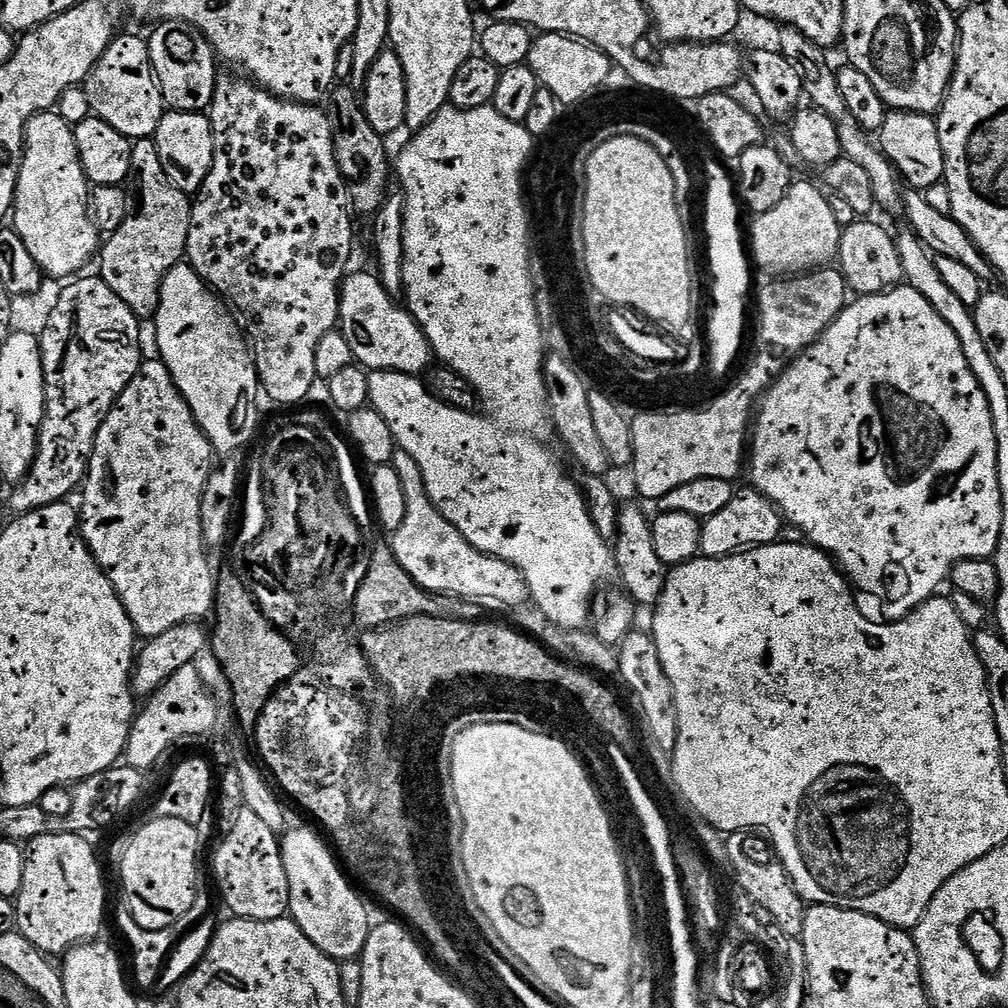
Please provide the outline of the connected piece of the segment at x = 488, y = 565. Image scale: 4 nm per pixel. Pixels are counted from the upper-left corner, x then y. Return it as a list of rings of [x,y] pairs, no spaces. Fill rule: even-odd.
[[[397,451],[390,466],[402,482],[402,494],[406,494],[406,518],[402,518],[400,529],[391,533],[390,547],[416,585],[428,592],[460,596],[484,606],[501,604],[504,608],[520,608],[524,603],[527,605],[528,587],[520,571],[510,566],[510,562],[487,556],[462,538],[460,531],[430,502],[418,462],[414,462],[410,454]]]

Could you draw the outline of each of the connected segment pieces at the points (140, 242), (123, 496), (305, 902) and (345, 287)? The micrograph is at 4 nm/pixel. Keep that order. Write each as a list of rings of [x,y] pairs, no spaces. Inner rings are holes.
[[[149,138],[147,140],[138,140],[133,143],[132,146],[132,157],[130,158],[130,170],[132,171],[130,177],[130,184],[136,187],[136,192],[140,197],[135,197],[134,200],[134,211],[126,218],[126,222],[122,222],[122,226],[118,226],[116,232],[111,233],[103,241],[102,247],[98,253],[98,264],[100,260],[100,272],[98,272],[99,279],[106,282],[106,286],[110,286],[110,290],[114,290],[114,294],[118,294],[118,298],[122,298],[122,302],[126,302],[126,306],[130,306],[130,310],[138,317],[141,321],[151,321],[156,315],[158,310],[158,302],[160,301],[160,287],[162,282],[166,278],[166,274],[171,270],[174,265],[181,263],[185,259],[188,251],[188,235],[190,234],[190,218],[192,217],[192,200],[190,199],[189,193],[178,190],[178,186],[174,186],[174,182],[170,182],[170,178],[166,174],[166,170],[162,166],[162,158],[158,158],[158,146],[156,145],[155,139]]]
[[[153,358],[145,359],[140,368],[134,374],[134,378],[126,386],[126,390],[116,399],[116,405],[110,410],[110,414],[102,422],[102,426],[96,435],[94,450],[88,460],[88,474],[84,477],[82,493],[84,492],[84,505],[79,505],[78,519],[80,522],[80,535],[92,552],[92,557],[98,562],[100,569],[107,574],[130,622],[136,627],[141,637],[151,638],[158,634],[166,634],[166,630],[174,630],[174,626],[182,626],[193,622],[203,621],[204,615],[211,613],[216,599],[216,585],[214,583],[214,571],[208,565],[209,549],[204,542],[202,534],[202,518],[200,507],[202,506],[202,494],[208,481],[210,465],[213,463],[214,449],[209,440],[204,436],[204,431],[198,426],[190,406],[182,398],[177,390],[174,378],[170,370],[164,365],[163,360]]]
[[[292,826],[283,833],[280,854],[290,882],[288,912],[318,950],[337,962],[354,960],[366,946],[370,931],[368,912],[359,894],[348,885],[349,877],[342,871],[333,849],[325,844],[308,828]]]
[[[356,272],[345,275],[343,284],[340,285],[340,322],[338,331],[350,342],[353,361],[372,372],[400,372],[403,376],[419,377],[420,372],[428,368],[428,363],[433,363],[432,348],[428,345],[428,339],[424,331],[418,326],[418,322],[408,312],[407,307],[400,308],[397,301],[389,295],[380,284],[379,275],[368,272]]]

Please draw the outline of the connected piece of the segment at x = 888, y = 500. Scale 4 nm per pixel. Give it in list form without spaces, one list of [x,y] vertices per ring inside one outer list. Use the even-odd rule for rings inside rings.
[[[897,286],[888,289],[886,292],[879,292],[876,296],[861,296],[853,299],[853,301],[853,304],[852,301],[845,303],[843,310],[840,311],[840,315],[834,318],[832,325],[808,347],[808,351],[800,353],[785,368],[783,374],[777,378],[775,384],[764,393],[759,401],[754,412],[754,423],[750,428],[750,451],[746,456],[746,477],[748,476],[749,482],[752,483],[749,485],[755,491],[761,492],[780,511],[781,517],[787,523],[789,520],[804,535],[801,537],[807,543],[819,548],[822,552],[827,552],[836,561],[837,567],[857,591],[860,589],[875,596],[888,607],[887,619],[889,621],[901,620],[920,604],[924,604],[925,601],[941,591],[940,587],[946,584],[946,581],[951,577],[952,568],[955,564],[961,564],[964,560],[986,560],[995,557],[998,534],[1002,530],[1002,490],[998,486],[998,454],[996,453],[996,439],[994,438],[994,422],[990,418],[990,406],[986,402],[986,394],[982,390],[982,386],[978,386],[978,378],[974,378],[974,374],[970,370],[970,362],[966,362],[966,354],[962,354],[962,342],[958,342],[958,334],[954,334],[954,330],[950,330],[950,326],[946,326],[946,322],[942,322],[938,310],[934,310],[934,306],[930,306],[930,302],[926,302],[926,298],[922,298],[922,294],[918,294],[918,290],[907,286]]]

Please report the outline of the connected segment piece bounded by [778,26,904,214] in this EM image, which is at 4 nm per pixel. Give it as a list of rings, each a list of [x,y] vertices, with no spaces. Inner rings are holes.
[[[784,26],[779,31],[778,51],[786,58],[786,62],[790,62],[790,66],[794,66],[794,70],[798,70],[798,78],[802,78],[804,83],[807,103],[817,108],[818,111],[826,113],[834,122],[838,130],[838,142],[842,155],[858,162],[858,166],[862,166],[862,170],[870,174],[870,186],[874,186],[874,198],[881,209],[884,207],[888,212],[903,213],[904,198],[901,185],[898,183],[898,173],[879,147],[873,141],[872,144],[868,141],[871,140],[869,133],[865,132],[862,126],[858,126],[854,114],[850,114],[846,102],[842,102],[842,94],[838,90],[836,81],[837,69],[828,65],[829,53],[819,48],[814,42],[810,42],[810,38],[806,38],[806,34],[802,34],[797,28]],[[896,180],[898,185],[896,185]]]

